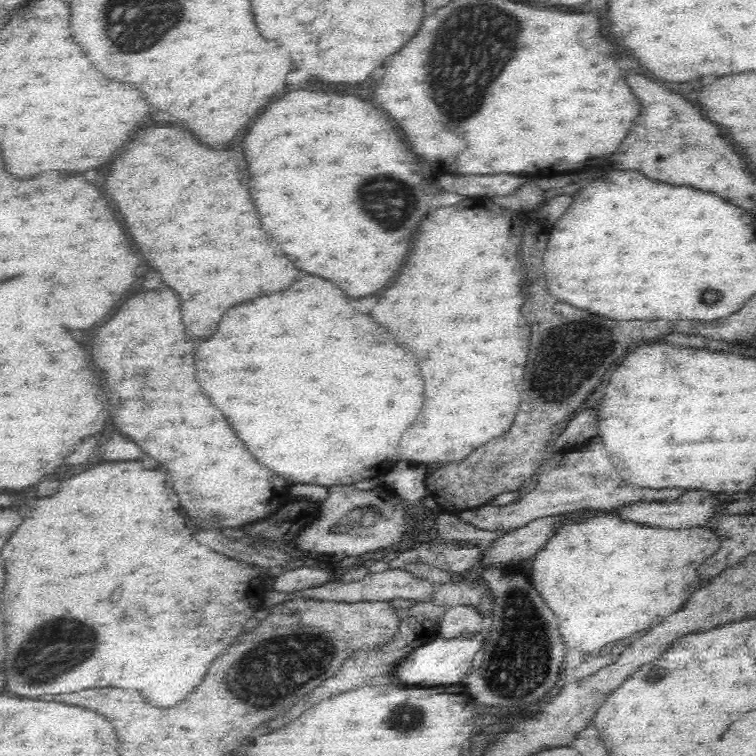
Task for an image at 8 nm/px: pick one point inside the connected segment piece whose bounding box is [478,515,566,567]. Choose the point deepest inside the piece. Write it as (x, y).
(512, 548)

